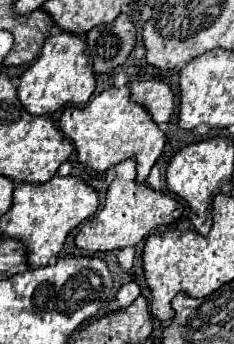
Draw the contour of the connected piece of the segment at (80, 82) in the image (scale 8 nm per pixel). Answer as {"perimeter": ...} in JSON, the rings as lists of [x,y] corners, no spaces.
{"perimeter":[[[58,33],[46,39],[38,59],[20,77],[18,99],[30,115],[50,115],[62,107],[82,107],[96,89],[92,63],[86,55],[86,41],[72,33]]]}

